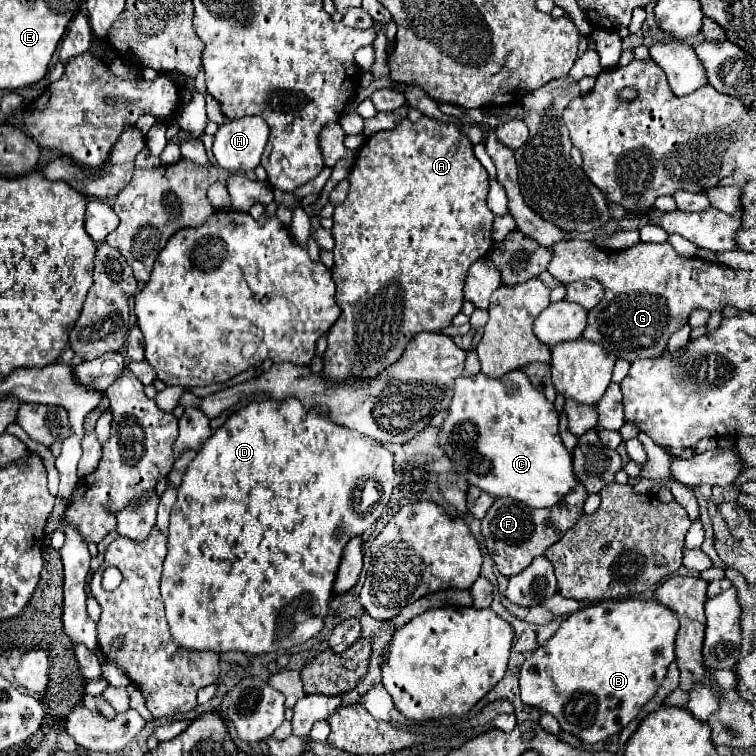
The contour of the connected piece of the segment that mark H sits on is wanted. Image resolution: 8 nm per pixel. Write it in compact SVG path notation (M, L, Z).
M260 116L224 122L214 136L214 158L222 168L244 174L260 164L260 156L268 142L268 124Z

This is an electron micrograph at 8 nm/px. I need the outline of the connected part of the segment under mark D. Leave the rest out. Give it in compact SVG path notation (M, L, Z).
M288 398L284 402L274 402L274 400L252 402L246 408L232 414L230 420L206 440L198 456L186 468L184 480L178 486L178 500L170 514L168 554L162 566L160 594L166 608L166 620L170 626L172 640L186 650L212 650L218 654L222 652L268 654L276 650L290 650L292 646L316 636L324 628L324 620L328 616L328 604L334 594L334 580L344 546L350 542L350 538L364 534L370 528L370 524L380 518L388 502L390 484L386 484L386 494L384 494L384 490L380 490L384 488L384 484L378 482L378 476L394 476L394 458L384 446L372 444L358 432L334 424L330 418L324 416L324 412L318 410L306 412L296 398Z

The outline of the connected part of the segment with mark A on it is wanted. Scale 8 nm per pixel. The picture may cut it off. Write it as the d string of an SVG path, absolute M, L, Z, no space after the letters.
M422 116L416 124L412 124L408 118L404 118L394 130L384 130L368 138L368 142L360 148L358 160L348 176L350 180L350 192L346 200L334 208L334 226L332 226L332 236L334 236L334 268L332 268L332 280L336 282L336 302L342 310L340 318L336 324L328 330L328 348L322 356L322 376L324 380L332 384L356 384L364 380L374 380L380 376L386 368L396 364L406 350L408 342L414 338L414 334L420 332L440 332L452 324L452 318L462 310L462 286L466 272L470 264L480 260L492 250L492 220L494 214L486 206L486 194L488 194L488 172L478 164L474 152L472 152L472 142L460 134L460 130L454 124L442 124L438 120L432 120L428 116Z

